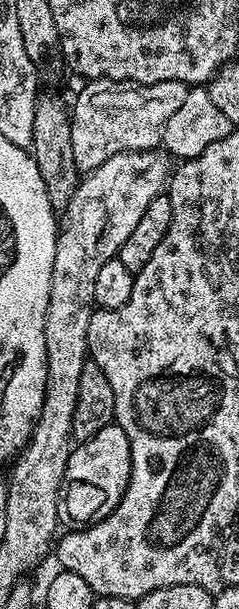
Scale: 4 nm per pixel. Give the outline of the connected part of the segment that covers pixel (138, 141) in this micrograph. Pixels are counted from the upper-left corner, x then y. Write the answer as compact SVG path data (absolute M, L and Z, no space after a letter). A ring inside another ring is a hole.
M95 78L87 81L86 86L72 102L70 123L72 124L72 157L76 160L76 168L80 172L89 172L100 168L104 160L112 160L120 152L129 150L152 150L162 146L164 124L184 104L187 83L176 80L164 80L156 84L139 86L136 82L117 82L111 78Z

